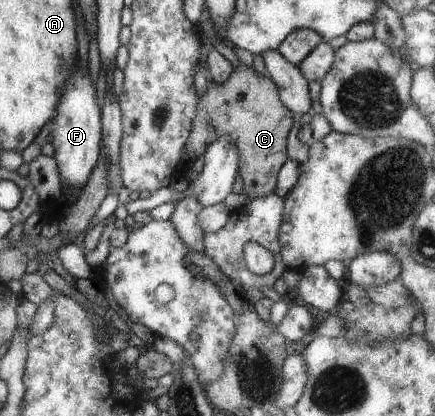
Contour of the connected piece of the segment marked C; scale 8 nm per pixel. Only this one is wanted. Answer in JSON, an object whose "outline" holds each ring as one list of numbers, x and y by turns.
{"outline":[[241,63,231,67,231,73,223,83,211,82,205,86,205,92,198,98,175,174,170,179,179,179,179,174,184,174,215,139,229,137,229,143,237,149,237,173,243,183,242,194,254,199,272,193,277,171,288,161,285,144,294,122,294,116,279,101,277,87,267,77]]}

